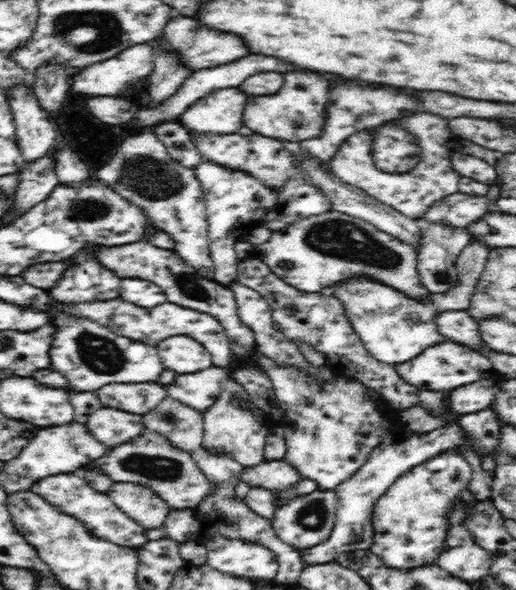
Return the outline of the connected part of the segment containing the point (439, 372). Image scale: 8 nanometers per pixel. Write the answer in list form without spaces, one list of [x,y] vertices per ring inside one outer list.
[[[453,341],[440,342],[424,350],[420,356],[408,362],[393,364],[393,367],[408,384],[420,390],[454,390],[468,382],[478,382],[478,380],[488,378],[490,374],[498,374],[488,357]]]

